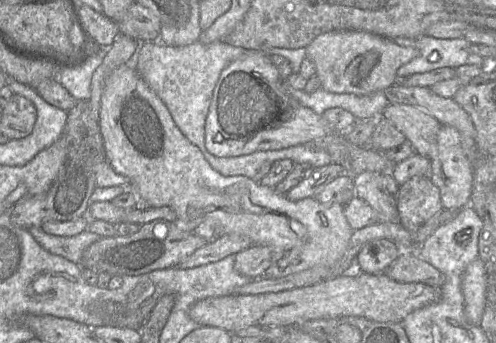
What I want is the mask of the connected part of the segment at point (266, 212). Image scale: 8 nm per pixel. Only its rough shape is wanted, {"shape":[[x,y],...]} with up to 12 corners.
{"shape":[[136,68],[108,75],[107,162],[142,204],[271,250],[272,279],[334,267],[344,205],[221,175]]}

